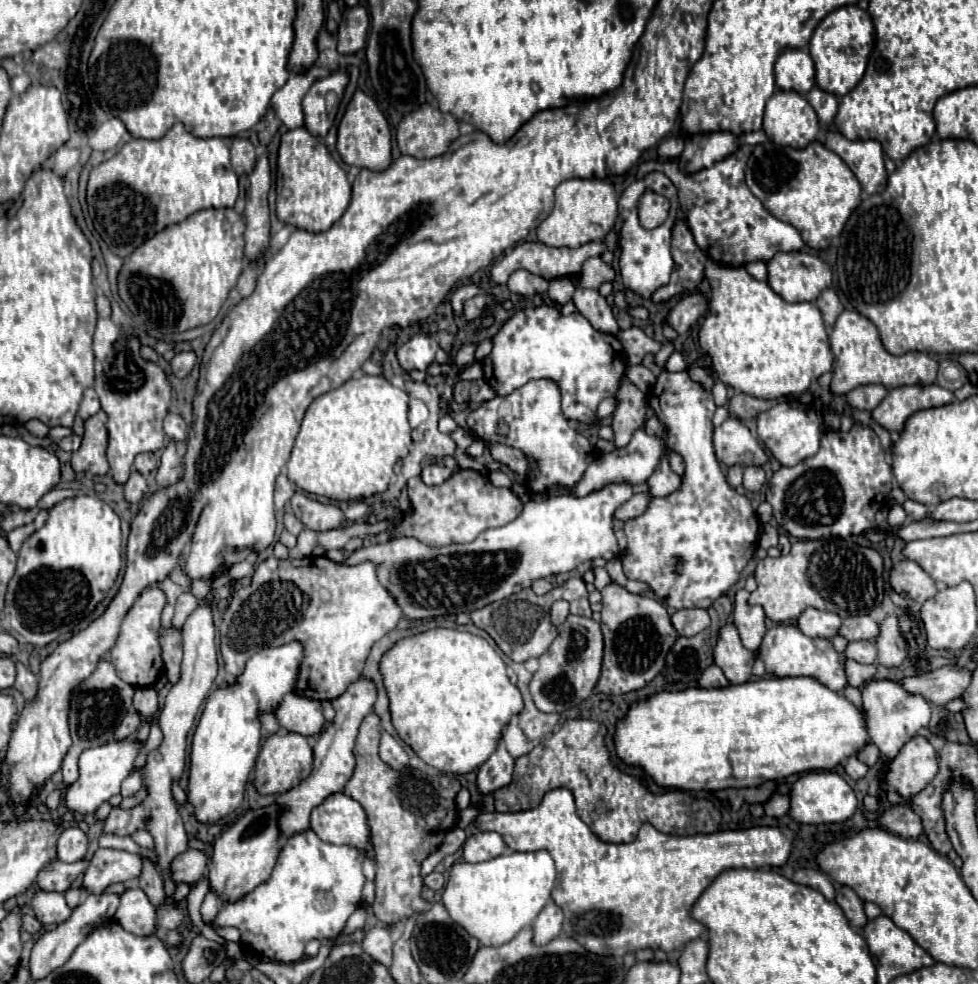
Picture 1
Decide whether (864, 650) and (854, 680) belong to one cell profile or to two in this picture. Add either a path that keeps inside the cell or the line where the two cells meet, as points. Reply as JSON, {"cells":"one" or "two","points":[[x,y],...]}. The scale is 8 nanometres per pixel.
{"cells":"two","points":[[846,661],[860,662],[861,664],[876,663]]}

